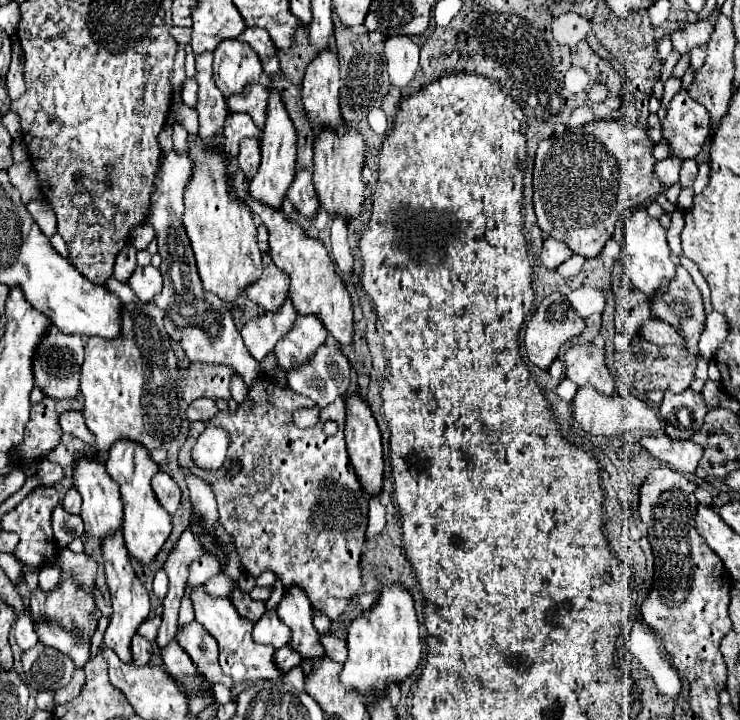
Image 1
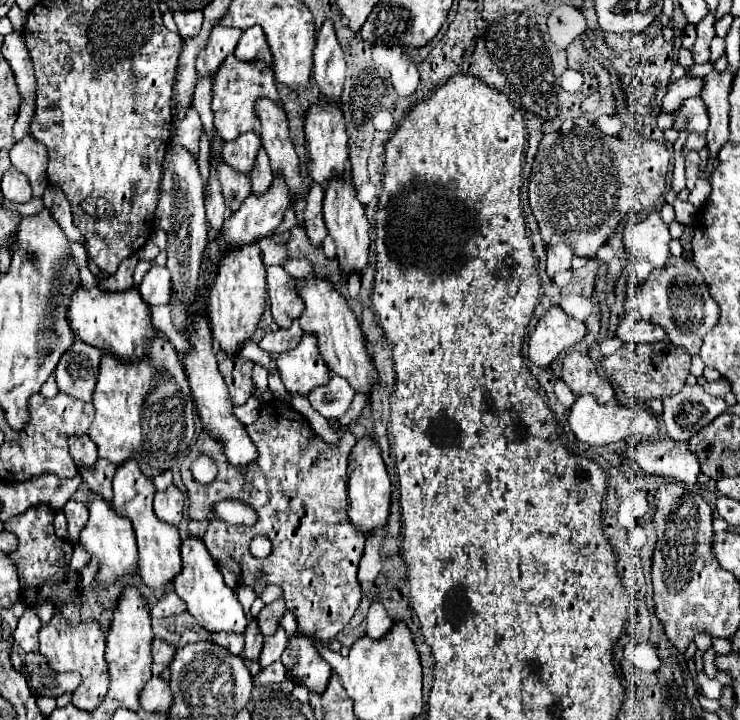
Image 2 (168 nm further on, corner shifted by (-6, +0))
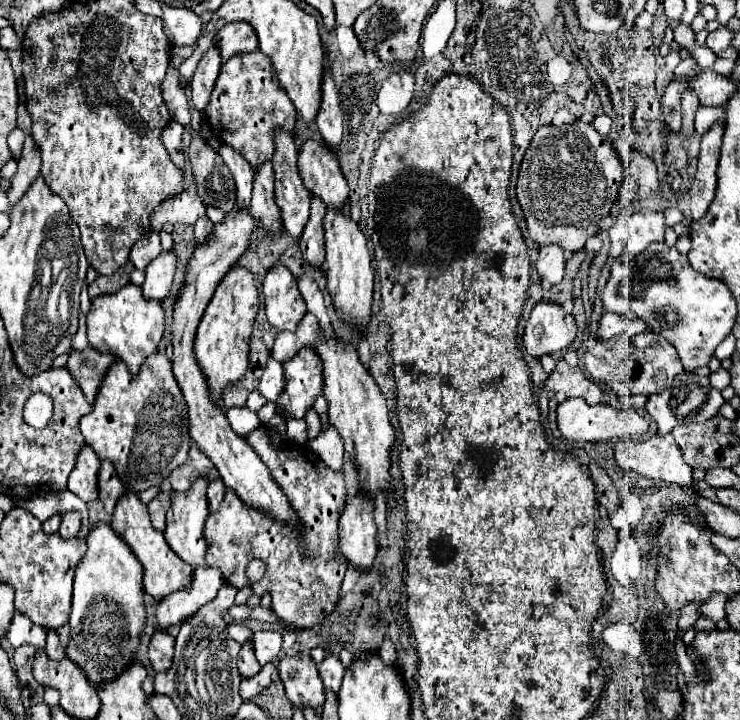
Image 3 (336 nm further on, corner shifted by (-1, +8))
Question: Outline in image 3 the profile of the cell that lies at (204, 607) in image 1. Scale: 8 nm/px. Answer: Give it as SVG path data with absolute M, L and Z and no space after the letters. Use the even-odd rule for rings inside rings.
M207 476L197 478L191 488L187 492L171 492L171 508L167 512L167 528L165 528L165 540L167 544L173 548L173 552L183 558L185 562L193 564L193 566L207 566L205 562L205 552L207 552L207 542L203 538L203 524L205 518L209 514L209 506L207 506L207 486L209 480Z

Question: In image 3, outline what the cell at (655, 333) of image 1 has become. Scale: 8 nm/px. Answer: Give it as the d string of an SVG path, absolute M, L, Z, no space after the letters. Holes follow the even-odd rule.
M605 312L599 320L599 328L597 328L597 338L599 340L609 340L617 334L641 334L645 332L647 326L643 320L635 318L635 316L627 316L627 314L611 314Z

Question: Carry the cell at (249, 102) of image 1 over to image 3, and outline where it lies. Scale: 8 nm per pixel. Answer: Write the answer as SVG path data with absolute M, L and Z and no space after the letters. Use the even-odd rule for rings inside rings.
M275 132L275 202L281 208L285 230L299 240L307 220L309 220L309 204L311 194L303 188L303 180L297 170L297 146L287 132Z

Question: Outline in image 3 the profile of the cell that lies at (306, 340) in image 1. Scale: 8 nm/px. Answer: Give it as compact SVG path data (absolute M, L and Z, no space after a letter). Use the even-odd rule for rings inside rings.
M303 348L297 356L293 356L289 362L283 364L285 368L285 390L281 392L281 396L277 398L277 414L281 414L285 420L289 418L297 418L303 420L307 410L315 404L315 398L323 394L323 366L321 366L321 358L315 352L315 348Z

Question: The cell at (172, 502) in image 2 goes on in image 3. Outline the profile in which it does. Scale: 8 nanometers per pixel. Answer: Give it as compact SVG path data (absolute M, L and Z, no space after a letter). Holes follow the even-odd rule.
M159 492L157 498L153 498L147 506L149 514L151 514L151 522L153 522L153 528L163 532L163 524L165 524L165 514L167 514L167 508L171 506L171 496L169 492Z

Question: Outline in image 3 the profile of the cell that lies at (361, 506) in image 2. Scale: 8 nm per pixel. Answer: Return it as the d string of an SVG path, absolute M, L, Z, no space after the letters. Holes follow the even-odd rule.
M357 492L339 522L339 552L349 566L357 570L371 568L377 554L375 534L373 502Z

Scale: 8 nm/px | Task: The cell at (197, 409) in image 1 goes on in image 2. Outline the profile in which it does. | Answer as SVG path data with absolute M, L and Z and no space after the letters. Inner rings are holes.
M250 398L246 404L234 406L232 412L234 412L234 416L246 426L246 424L252 424L252 422L258 418L258 408L260 408L260 400Z

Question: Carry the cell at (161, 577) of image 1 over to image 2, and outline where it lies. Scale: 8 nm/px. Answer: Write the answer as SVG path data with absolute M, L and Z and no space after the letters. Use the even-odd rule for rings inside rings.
M170 590L152 608L152 618L166 618L166 616L172 616L172 614L180 614L184 610L186 610L184 600L180 600L180 596L176 596L176 592Z

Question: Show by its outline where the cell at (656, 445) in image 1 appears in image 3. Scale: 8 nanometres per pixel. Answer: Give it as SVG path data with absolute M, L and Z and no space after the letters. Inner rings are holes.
M651 436L645 442L631 442L631 440L623 440L615 446L615 460L617 464L627 470L627 472L635 472L653 480L663 480L663 482L675 482L681 486L691 486L693 478L691 478L691 468L687 466L687 462L681 456L679 446L675 444L673 436Z

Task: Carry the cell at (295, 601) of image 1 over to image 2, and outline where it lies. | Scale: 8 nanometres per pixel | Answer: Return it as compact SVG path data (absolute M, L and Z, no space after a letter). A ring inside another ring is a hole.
M296 632L290 640L286 650L282 652L282 662L288 670L288 676L292 680L300 680L310 690L322 694L328 678L332 674L330 664L320 656L312 636L304 636Z

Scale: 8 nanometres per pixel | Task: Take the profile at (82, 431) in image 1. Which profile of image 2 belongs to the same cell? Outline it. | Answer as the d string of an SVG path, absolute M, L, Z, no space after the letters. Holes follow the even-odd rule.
M72 436L72 440L68 440L70 444L70 452L76 464L94 464L98 460L96 454L96 444L92 444L90 436Z

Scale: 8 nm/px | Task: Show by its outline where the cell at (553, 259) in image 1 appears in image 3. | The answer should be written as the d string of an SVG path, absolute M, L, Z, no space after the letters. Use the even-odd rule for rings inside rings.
M557 244L543 246L539 250L539 260L535 264L539 276L547 280L549 284L559 284L563 278L563 268L565 268L565 252Z

